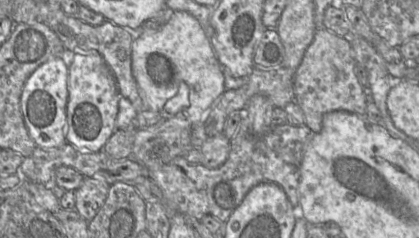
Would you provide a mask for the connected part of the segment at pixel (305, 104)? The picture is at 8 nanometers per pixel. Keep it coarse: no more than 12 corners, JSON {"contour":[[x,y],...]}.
{"contour":[[316,31],[294,76],[313,133],[323,116],[366,116],[348,37]]}

